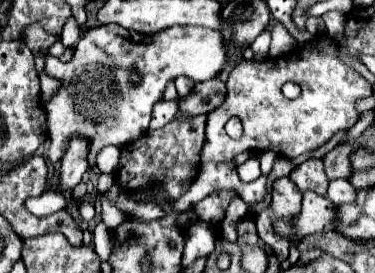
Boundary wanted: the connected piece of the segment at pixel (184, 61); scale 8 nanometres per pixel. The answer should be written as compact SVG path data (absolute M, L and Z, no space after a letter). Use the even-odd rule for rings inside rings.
M101 25L95 29L89 29L73 49L71 61L61 61L59 57L47 55L45 59L45 73L61 81L61 87L55 91L51 101L47 103L47 133L51 139L49 147L49 159L61 161L63 151L67 151L67 139L71 135L87 135L91 139L91 151L89 151L89 167L97 165L97 155L105 145L119 145L131 143L131 139L139 139L143 131L147 131L151 121L151 109L157 101L163 99L165 87L169 81L173 81L179 75L185 75L193 79L195 83L213 79L225 63L225 47L223 37L215 29L205 27L169 27L151 35L143 35L137 31L127 31L119 25ZM131 71L137 71L139 85L131 83Z

